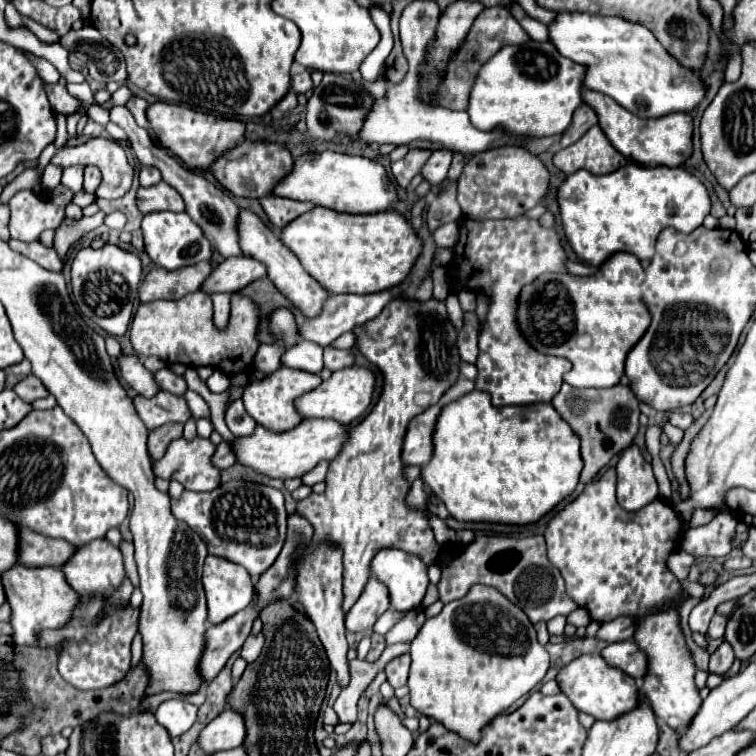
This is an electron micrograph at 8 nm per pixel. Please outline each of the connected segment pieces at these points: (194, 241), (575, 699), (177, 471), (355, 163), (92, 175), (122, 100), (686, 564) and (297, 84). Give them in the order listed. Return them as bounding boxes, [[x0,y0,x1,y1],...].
[[141,213,211,271],[555,653,639,721],[155,437,221,491],[273,151,397,213],[85,167,101,193],[101,87,133,109],[667,547,695,581],[291,69,313,93]]

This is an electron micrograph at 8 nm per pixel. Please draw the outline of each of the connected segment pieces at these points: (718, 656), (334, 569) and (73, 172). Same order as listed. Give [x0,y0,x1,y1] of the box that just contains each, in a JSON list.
[[709,641,735,675],[295,545,349,689],[61,167,83,191]]

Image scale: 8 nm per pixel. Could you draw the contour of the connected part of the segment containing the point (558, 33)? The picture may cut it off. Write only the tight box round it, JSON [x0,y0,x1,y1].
[547,13,705,119]

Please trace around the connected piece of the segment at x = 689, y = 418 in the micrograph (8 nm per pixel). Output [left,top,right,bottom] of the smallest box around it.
[669,411,695,431]

